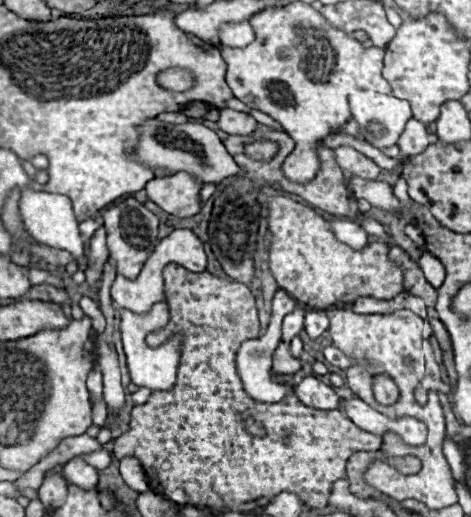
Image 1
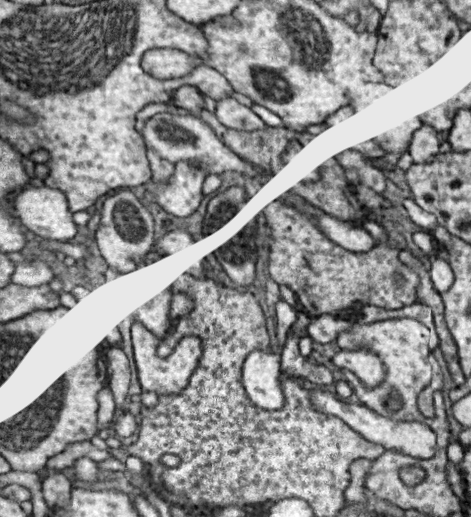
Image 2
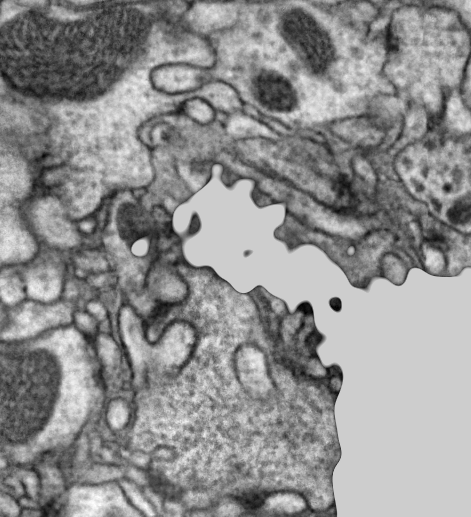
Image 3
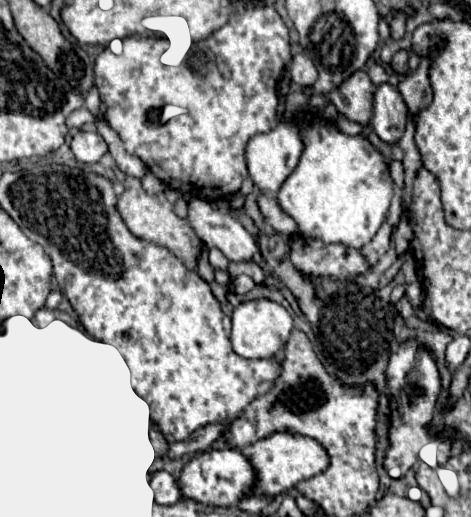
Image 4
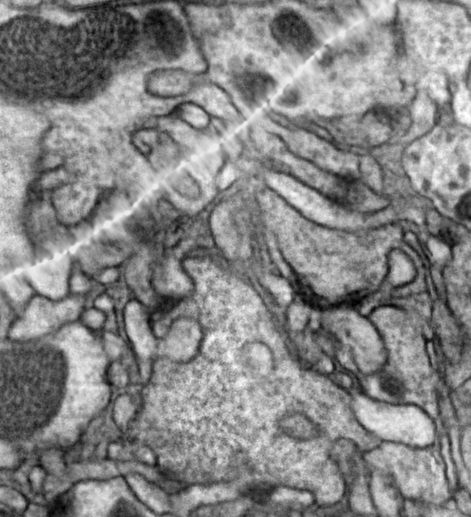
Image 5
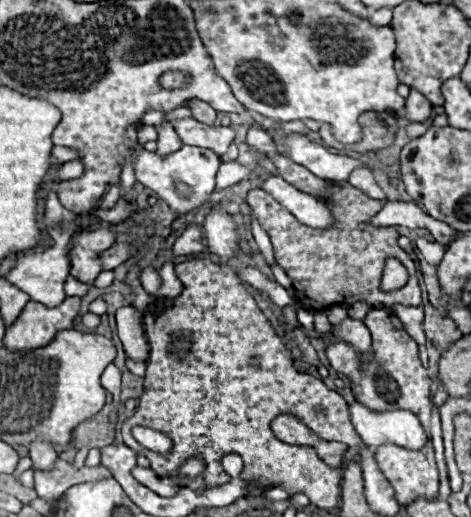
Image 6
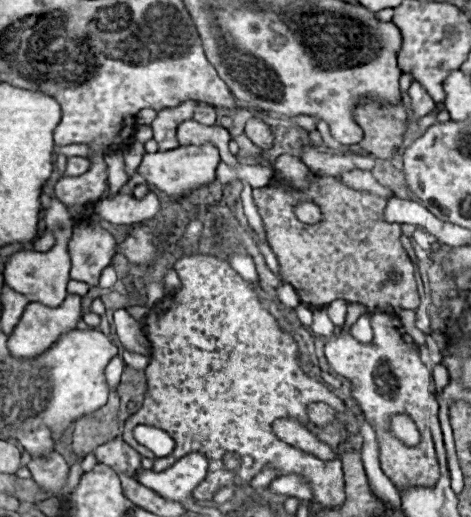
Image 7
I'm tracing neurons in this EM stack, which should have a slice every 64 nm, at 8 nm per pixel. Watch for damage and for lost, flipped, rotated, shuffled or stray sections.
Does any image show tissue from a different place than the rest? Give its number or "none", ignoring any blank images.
4

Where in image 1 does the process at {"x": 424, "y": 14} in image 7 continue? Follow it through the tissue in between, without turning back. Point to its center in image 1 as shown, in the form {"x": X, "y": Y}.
{"x": 427, "y": 63}

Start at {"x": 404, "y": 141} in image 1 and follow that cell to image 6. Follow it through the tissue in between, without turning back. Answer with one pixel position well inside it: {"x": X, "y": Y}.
{"x": 419, "y": 108}

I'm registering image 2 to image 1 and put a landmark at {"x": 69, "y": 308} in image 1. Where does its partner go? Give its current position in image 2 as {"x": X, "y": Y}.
{"x": 56, "y": 292}

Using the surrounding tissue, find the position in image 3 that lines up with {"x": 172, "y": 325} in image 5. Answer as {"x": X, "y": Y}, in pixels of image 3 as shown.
{"x": 166, "y": 329}

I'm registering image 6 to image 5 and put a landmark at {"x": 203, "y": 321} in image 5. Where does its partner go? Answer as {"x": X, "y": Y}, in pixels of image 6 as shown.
{"x": 197, "y": 325}

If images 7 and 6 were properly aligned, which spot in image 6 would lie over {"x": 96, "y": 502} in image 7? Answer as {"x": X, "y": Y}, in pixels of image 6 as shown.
{"x": 96, "y": 502}

